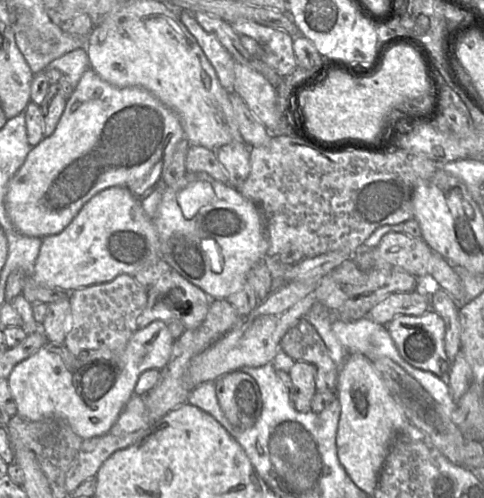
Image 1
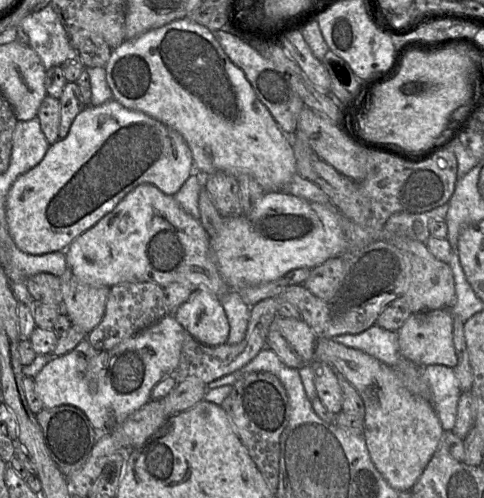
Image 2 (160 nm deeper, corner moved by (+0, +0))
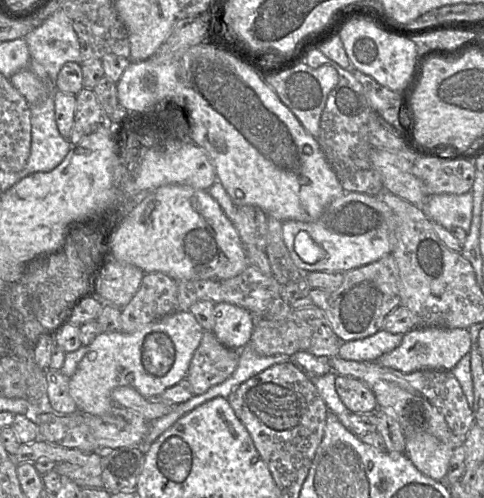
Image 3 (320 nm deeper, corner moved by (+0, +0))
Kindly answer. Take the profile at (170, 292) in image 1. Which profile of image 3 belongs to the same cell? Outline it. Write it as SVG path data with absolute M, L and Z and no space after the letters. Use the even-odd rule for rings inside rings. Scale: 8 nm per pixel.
M214 304L212 333L226 347L240 350L246 346L254 329L252 315L245 309L229 304Z

